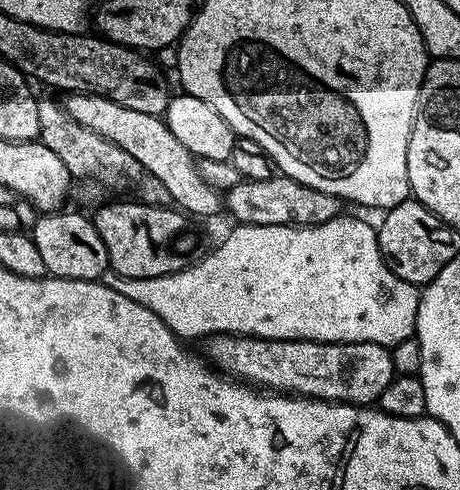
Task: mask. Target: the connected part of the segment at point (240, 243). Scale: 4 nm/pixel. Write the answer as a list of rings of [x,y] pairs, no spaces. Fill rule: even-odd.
[[[341,216],[330,220],[326,224],[318,224],[317,226],[246,226],[243,224],[233,225],[233,230],[224,238],[224,243],[220,246],[220,251],[217,254],[208,254],[204,259],[193,261],[184,269],[167,274],[166,276],[150,276],[149,278],[127,278],[121,274],[109,273],[106,278],[106,284],[110,288],[114,288],[114,292],[122,292],[122,296],[126,296],[126,300],[132,300],[134,304],[142,304],[142,308],[150,308],[150,312],[154,312],[154,316],[158,316],[158,320],[162,320],[166,324],[166,328],[170,328],[173,334],[181,340],[189,340],[188,338],[200,338],[199,340],[207,339],[213,334],[247,334],[254,338],[269,338],[270,340],[290,340],[291,342],[373,342],[379,346],[393,347],[397,346],[402,340],[413,337],[416,333],[416,317],[418,316],[418,304],[420,303],[420,290],[412,286],[408,282],[404,282],[398,276],[394,276],[394,272],[390,272],[390,268],[384,262],[384,257],[380,251],[380,245],[376,239],[377,227],[372,226],[368,222],[363,222],[360,218],[347,218]]]

